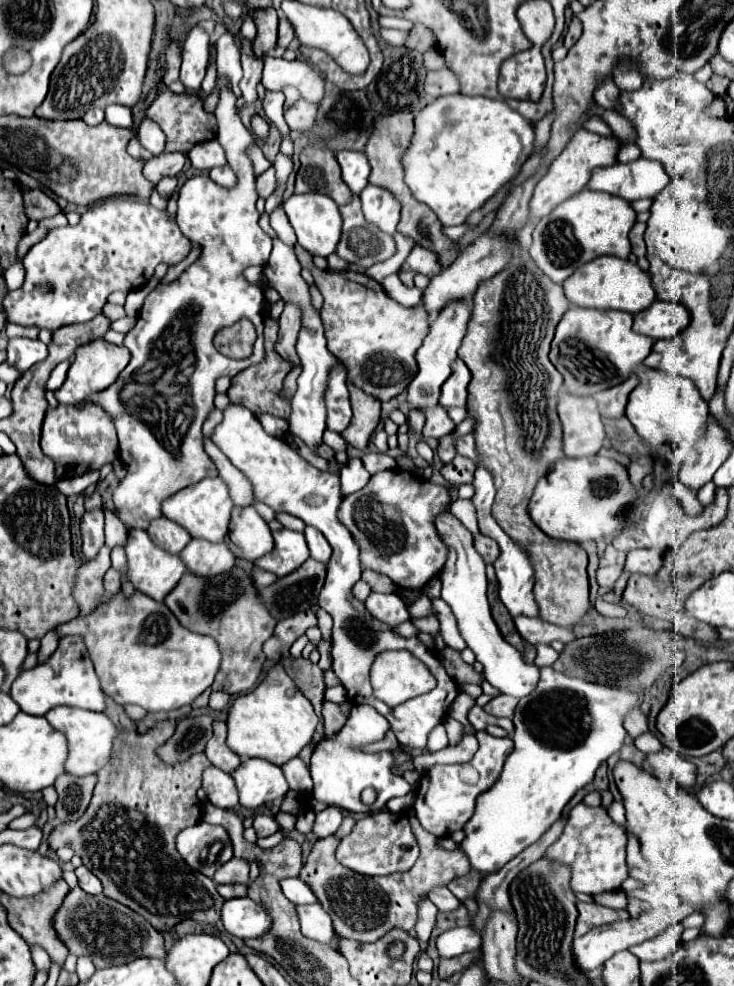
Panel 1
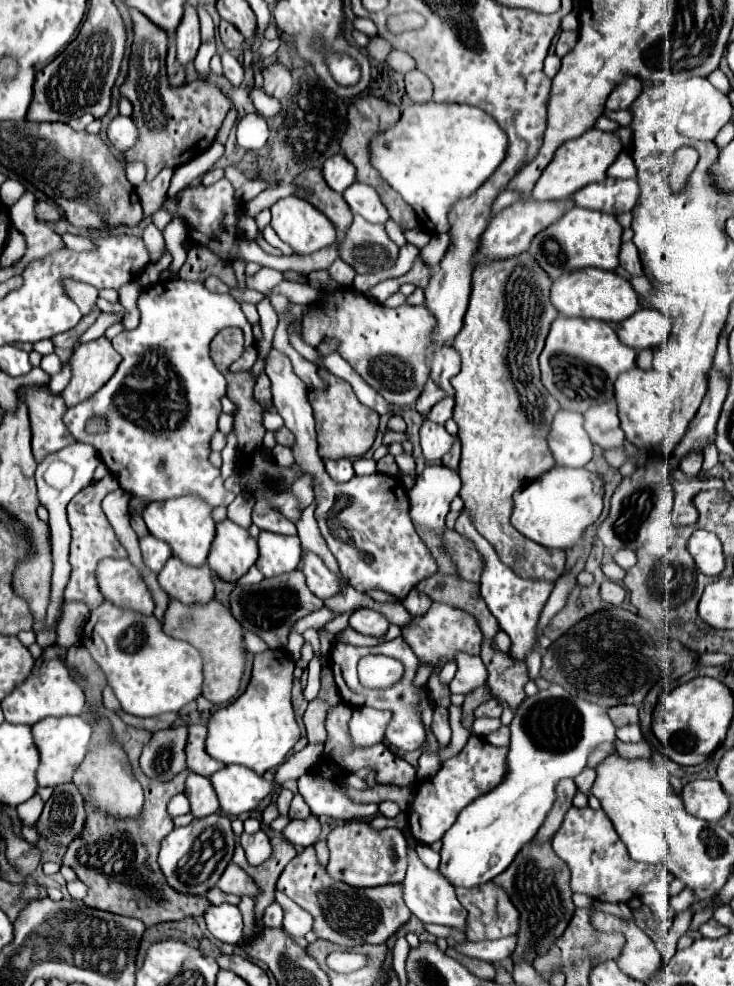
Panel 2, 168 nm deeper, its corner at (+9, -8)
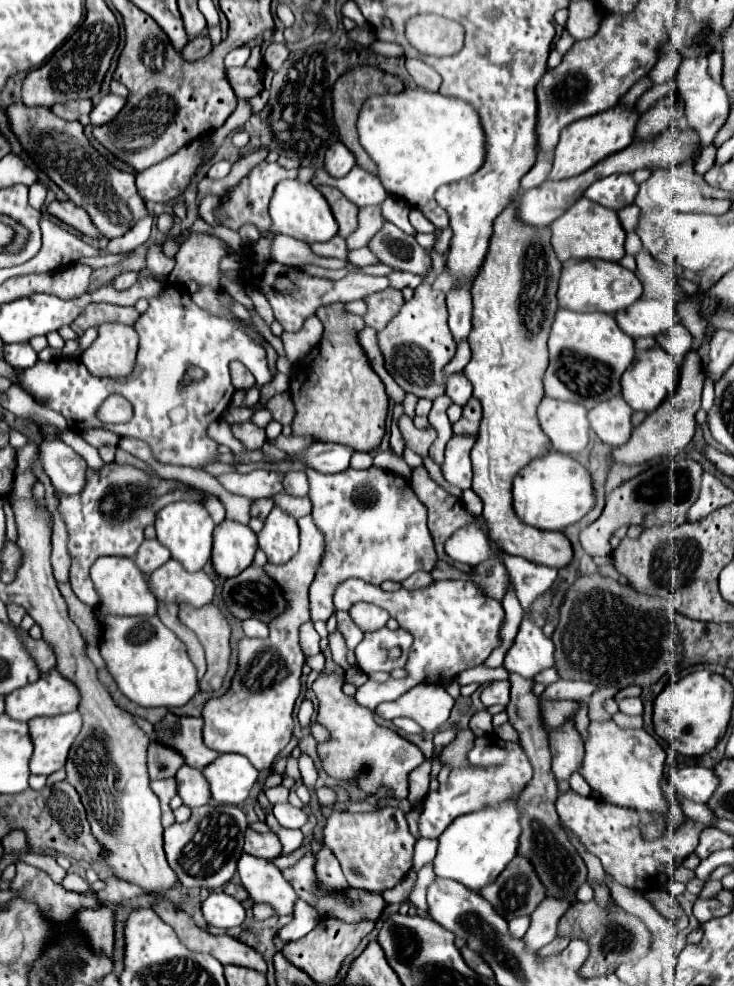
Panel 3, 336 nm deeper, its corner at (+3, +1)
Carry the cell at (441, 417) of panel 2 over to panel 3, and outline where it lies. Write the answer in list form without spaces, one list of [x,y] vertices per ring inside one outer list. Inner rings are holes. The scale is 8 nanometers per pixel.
[[[464,372],[448,376],[448,390],[446,390],[446,394],[452,398],[454,404],[460,404],[460,406],[464,406],[470,400],[472,388],[470,388],[470,380],[466,380]]]

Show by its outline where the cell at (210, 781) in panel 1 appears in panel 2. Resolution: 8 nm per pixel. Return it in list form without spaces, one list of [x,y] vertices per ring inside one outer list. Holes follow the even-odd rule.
[[[190,773],[186,779],[184,793],[190,799],[190,807],[192,807],[194,817],[206,817],[206,815],[220,811],[220,801],[216,797],[216,791],[212,789],[210,779],[196,775],[196,773]]]

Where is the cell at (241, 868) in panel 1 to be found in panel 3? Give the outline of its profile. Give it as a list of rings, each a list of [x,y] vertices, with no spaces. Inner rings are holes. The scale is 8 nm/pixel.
[[[244,852],[238,860],[238,874],[254,902],[270,904],[278,916],[292,914],[298,896],[274,864]]]

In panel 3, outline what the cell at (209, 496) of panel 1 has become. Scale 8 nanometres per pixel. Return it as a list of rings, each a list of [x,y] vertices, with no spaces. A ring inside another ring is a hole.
[[[174,502],[162,508],[156,516],[156,538],[162,546],[166,546],[174,560],[178,560],[188,572],[198,572],[210,560],[212,550],[212,530],[214,522],[204,506],[194,502]]]

